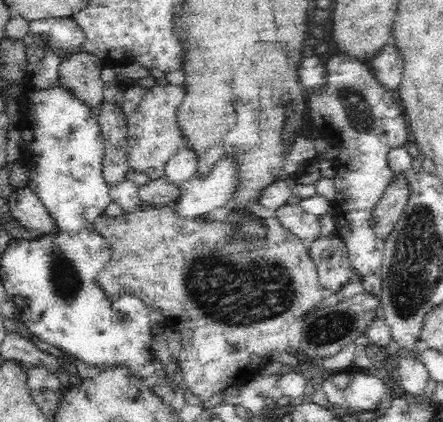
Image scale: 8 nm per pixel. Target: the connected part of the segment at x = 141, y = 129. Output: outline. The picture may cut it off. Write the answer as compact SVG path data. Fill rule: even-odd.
M155 84L148 89L142 102L133 113L127 114L127 161L131 169L141 171L149 176L150 180L164 176L165 164L172 155L186 147L179 126L177 125L176 111L183 99L182 85Z

